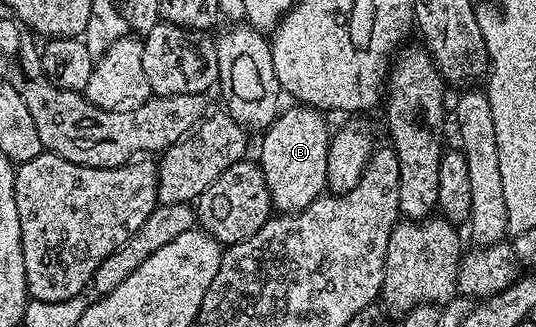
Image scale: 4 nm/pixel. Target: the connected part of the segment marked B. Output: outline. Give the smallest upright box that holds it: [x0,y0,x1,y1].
[259,106,331,213]

